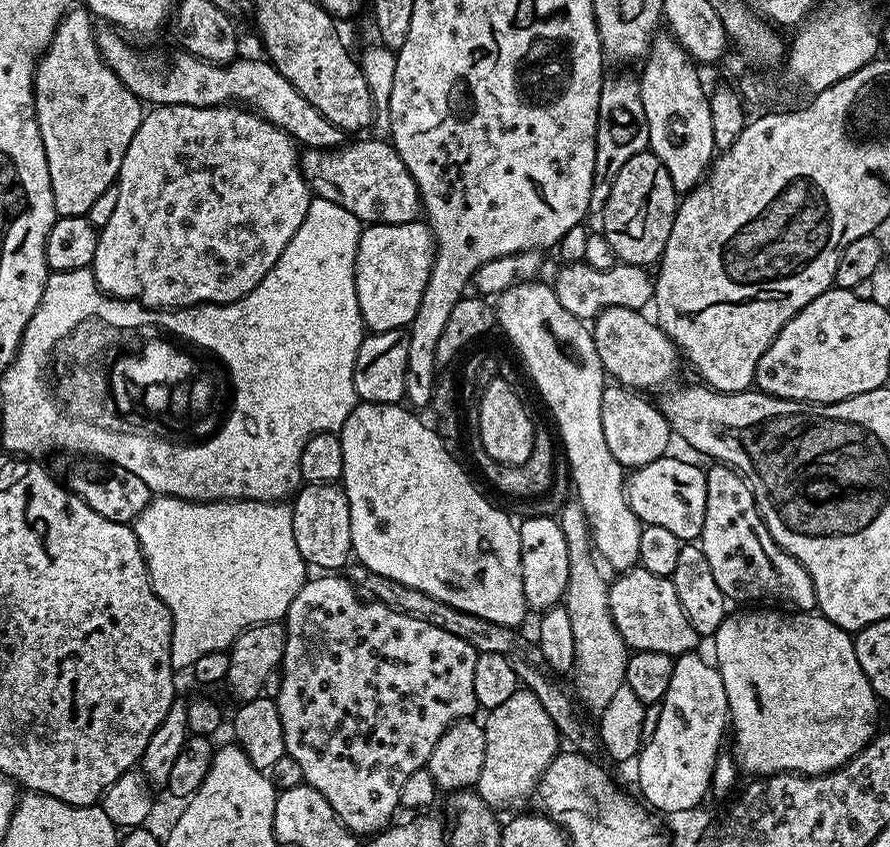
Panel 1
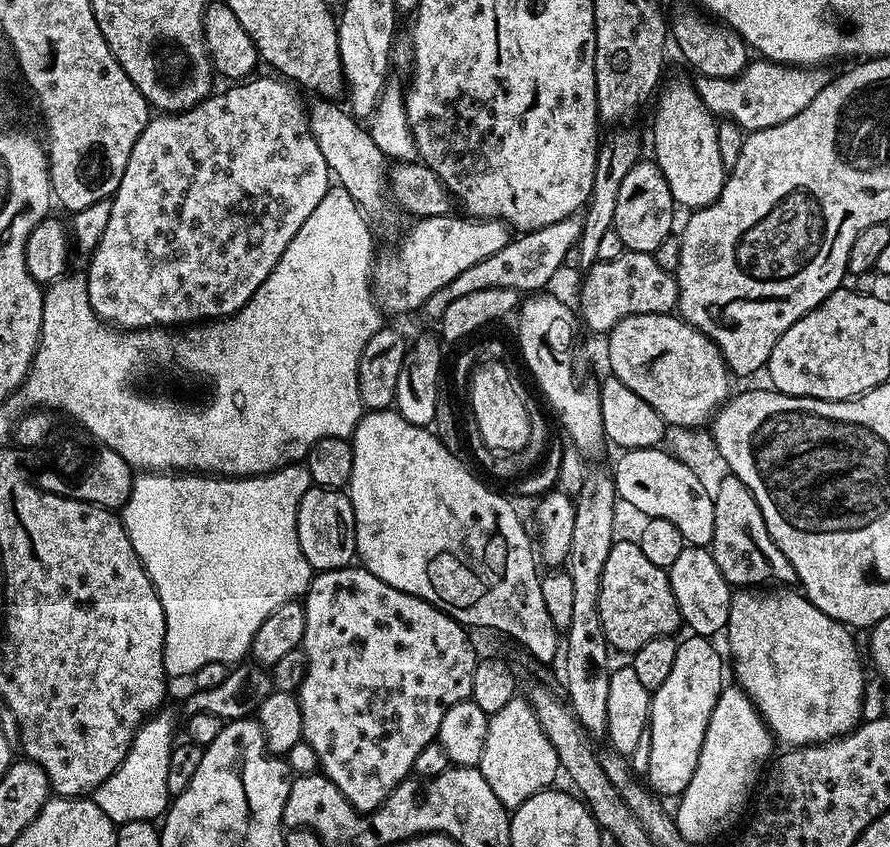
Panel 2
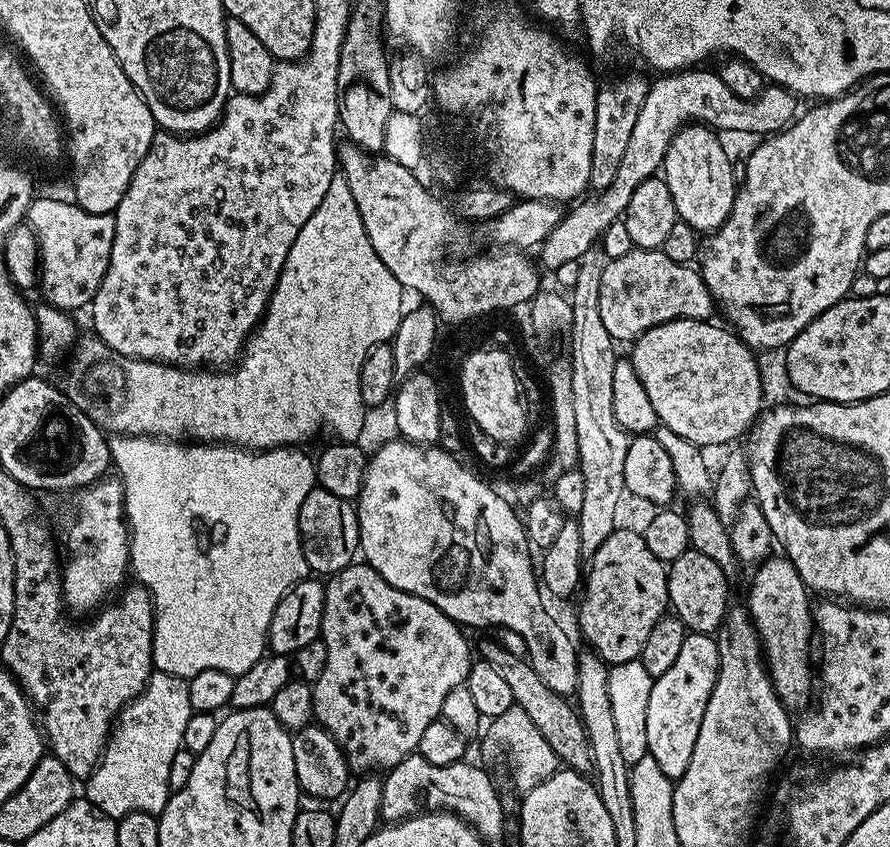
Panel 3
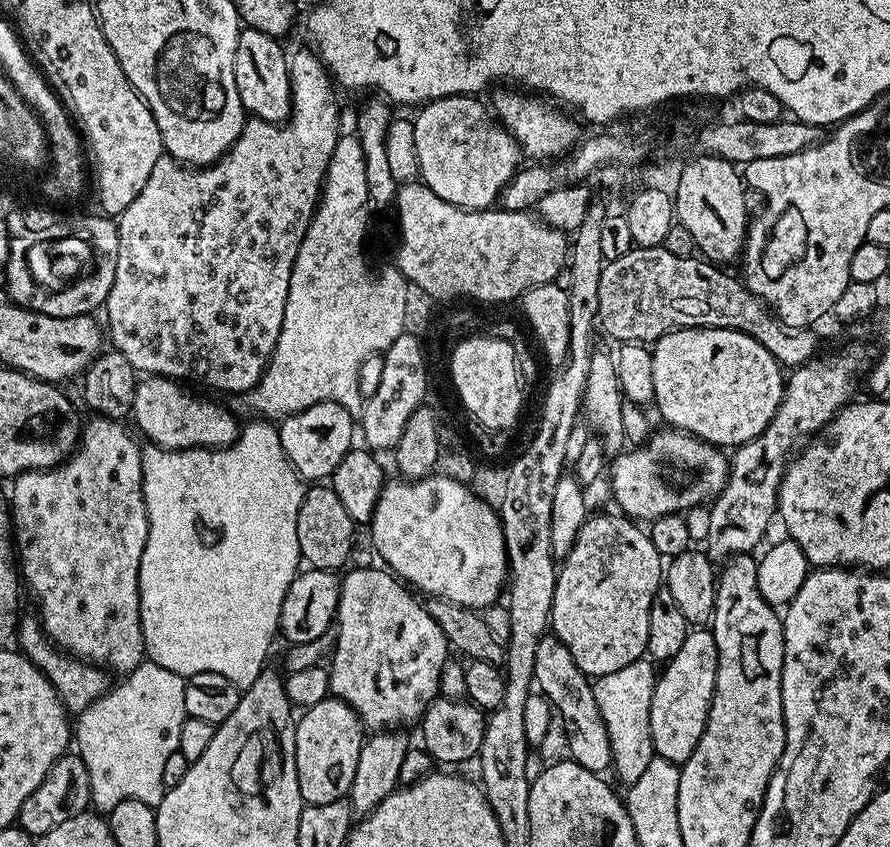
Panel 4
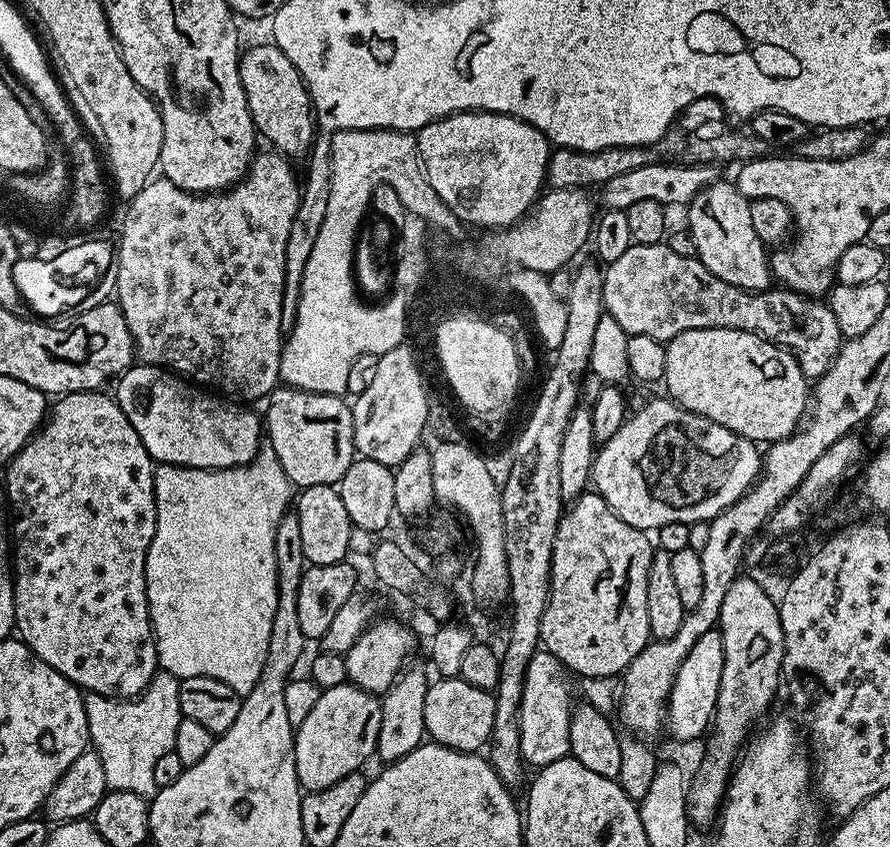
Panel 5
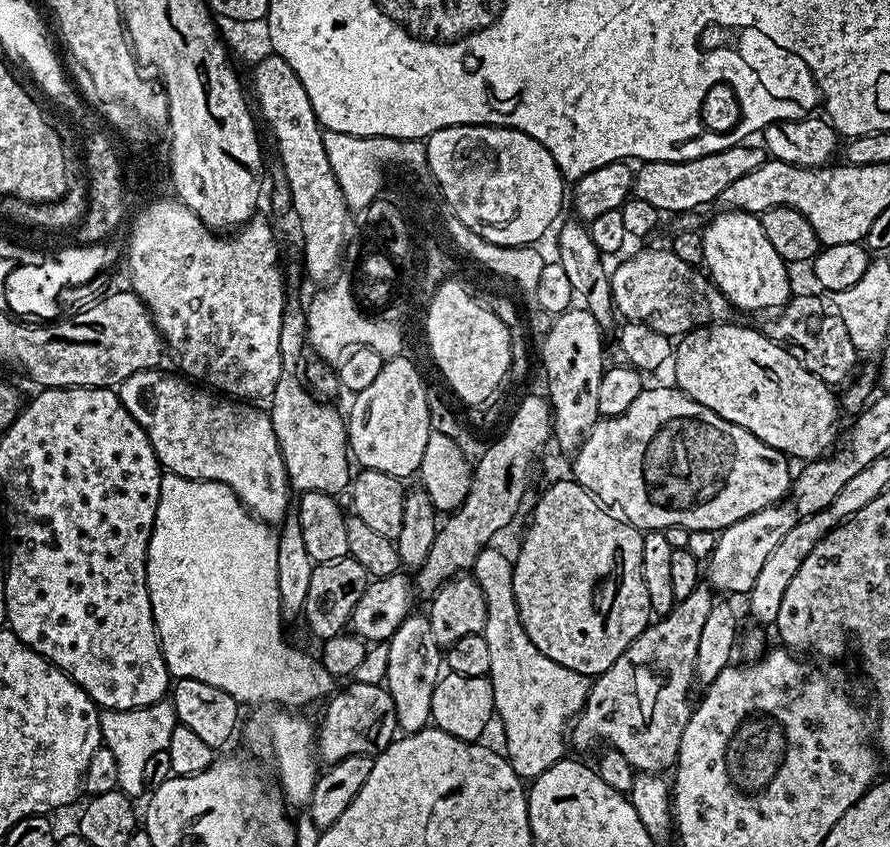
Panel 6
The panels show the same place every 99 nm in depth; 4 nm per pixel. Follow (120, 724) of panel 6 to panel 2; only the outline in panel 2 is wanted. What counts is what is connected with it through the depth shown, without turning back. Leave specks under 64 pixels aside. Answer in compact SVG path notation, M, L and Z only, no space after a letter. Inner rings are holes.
M164 711L153 713L140 725L136 736L132 739L131 750L118 770L93 793L92 798L97 806L118 826L128 821L155 821L167 811L170 803L167 771L170 768L170 754L176 738L174 738L174 718Z

